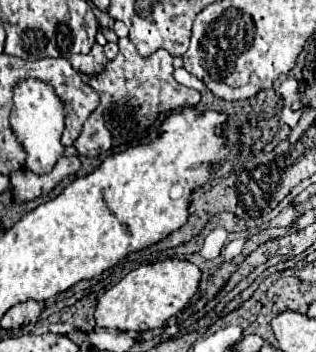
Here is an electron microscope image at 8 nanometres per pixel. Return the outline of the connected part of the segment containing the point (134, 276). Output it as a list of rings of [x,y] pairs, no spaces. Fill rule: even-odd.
[[[166,259],[150,265],[142,265],[132,269],[120,283],[110,287],[96,305],[96,323],[100,327],[120,329],[120,331],[146,331],[164,327],[166,321],[180,313],[196,295],[200,287],[202,271],[190,263],[180,259]]]

